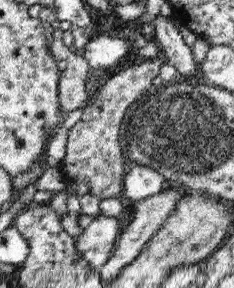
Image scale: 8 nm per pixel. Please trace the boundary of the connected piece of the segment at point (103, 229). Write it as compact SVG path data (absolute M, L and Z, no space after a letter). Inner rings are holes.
M98 214L75 239L78 255L98 270L110 259L120 235L119 218Z

